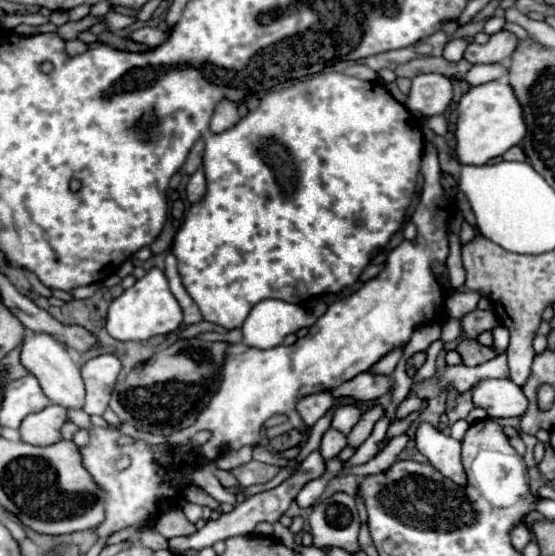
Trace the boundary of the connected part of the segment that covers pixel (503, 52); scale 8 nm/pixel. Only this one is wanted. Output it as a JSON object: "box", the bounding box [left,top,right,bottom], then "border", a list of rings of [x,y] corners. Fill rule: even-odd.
{"box":[464,30,518,64],"border":[[[500,30],[496,34],[490,36],[490,40],[486,44],[470,44],[464,52],[464,58],[470,60],[472,64],[498,64],[498,62],[506,62],[510,60],[512,52],[518,46],[518,38],[508,32],[508,30]]]}

